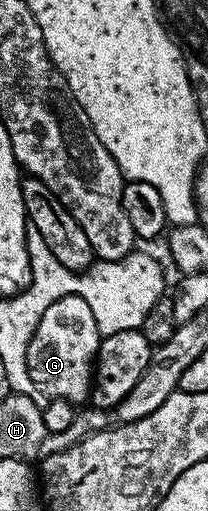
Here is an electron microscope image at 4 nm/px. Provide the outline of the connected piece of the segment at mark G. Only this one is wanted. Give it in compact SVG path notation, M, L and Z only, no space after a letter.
M66 296L60 298L40 318L27 348L28 378L48 398L67 400L78 406L89 397L94 379L94 361L98 354L100 335L91 307L84 298Z

